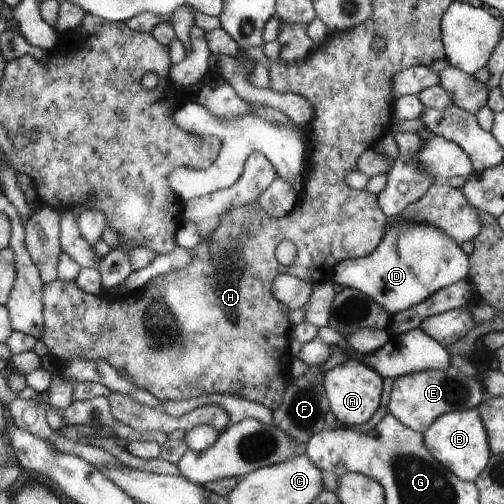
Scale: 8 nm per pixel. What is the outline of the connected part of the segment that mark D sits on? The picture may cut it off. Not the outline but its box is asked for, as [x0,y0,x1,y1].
[332,221,471,316]

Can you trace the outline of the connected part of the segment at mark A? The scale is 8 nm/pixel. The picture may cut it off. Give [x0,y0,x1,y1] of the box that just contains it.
[324,354,383,428]

